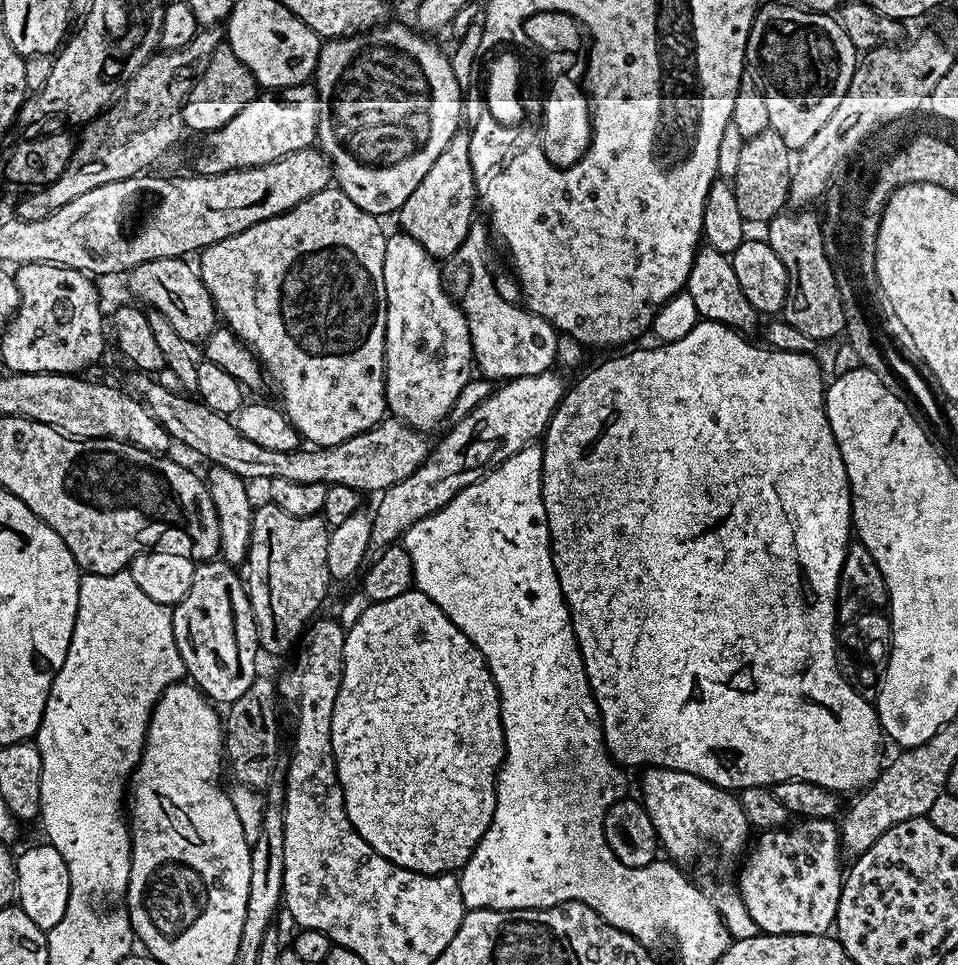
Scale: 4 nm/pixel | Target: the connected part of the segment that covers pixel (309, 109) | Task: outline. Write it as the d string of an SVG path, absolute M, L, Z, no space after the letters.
M311 83L289 88L264 90L218 130L207 133L196 156L195 171L201 176L213 176L239 168L253 168L286 158L294 150L311 148L317 143L320 101Z

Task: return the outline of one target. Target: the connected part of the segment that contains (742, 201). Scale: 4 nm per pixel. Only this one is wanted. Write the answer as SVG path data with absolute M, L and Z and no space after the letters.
M769 130L745 139L738 161L738 171L732 178L736 203L745 223L766 224L785 209L793 163L793 153L777 132Z

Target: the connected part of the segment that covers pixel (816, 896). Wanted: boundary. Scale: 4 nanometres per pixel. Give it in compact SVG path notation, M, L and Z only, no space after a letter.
M797 819L795 822L789 823L783 828L769 828L761 831L760 836L755 837L754 843L747 849L746 855L743 857L744 865L740 868L740 882L738 881L738 889L742 902L746 904L746 909L750 912L751 918L754 918L757 929L763 935L777 936L778 934L818 934L825 935L835 925L836 911L838 910L838 902L840 901L840 887L844 885L845 873L840 872L840 860L842 861L842 849L840 846L840 829L835 819L830 820L806 820Z

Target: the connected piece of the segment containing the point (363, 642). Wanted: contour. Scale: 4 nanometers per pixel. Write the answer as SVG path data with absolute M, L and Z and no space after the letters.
M409 590L390 598L386 602L369 603L366 614L354 622L354 626L344 633L346 650L344 651L344 673L338 698L334 702L334 718L330 722L332 749L336 759L336 773L344 795L344 809L358 834L390 862L406 870L421 872L427 876L436 876L439 872L459 873L464 863L471 858L482 834L494 818L496 805L496 776L504 763L504 731L500 717L500 695L496 683L492 681L490 670L480 651L472 645L470 638L438 610L438 606L426 594Z

